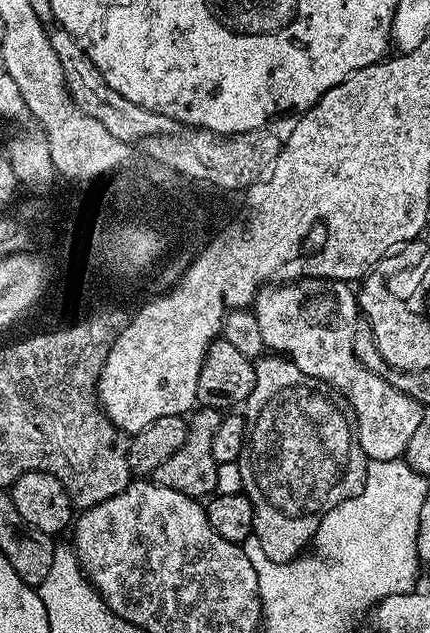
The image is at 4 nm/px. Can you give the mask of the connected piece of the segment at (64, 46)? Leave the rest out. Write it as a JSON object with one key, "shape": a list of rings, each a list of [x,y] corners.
{"shape":[[[54,29],[49,32],[50,48],[60,59],[60,69],[64,71],[66,88],[70,90],[70,96],[76,106],[88,117],[100,121],[112,137],[116,137],[127,145],[141,144],[143,139],[153,135],[173,135],[176,131],[176,124],[172,117],[164,117],[152,109],[144,109],[140,105],[132,105],[128,97],[120,97],[116,89],[112,89],[102,80],[102,74],[92,65],[92,61],[80,49],[80,45],[67,31]]]}

